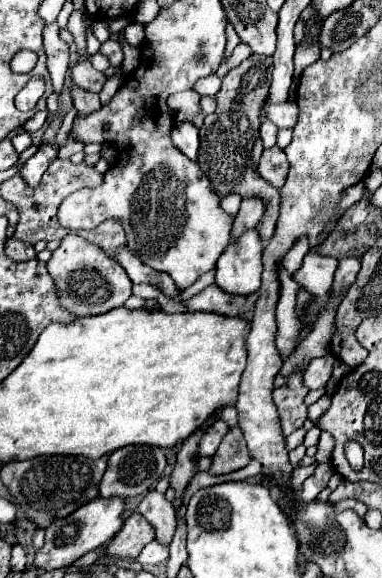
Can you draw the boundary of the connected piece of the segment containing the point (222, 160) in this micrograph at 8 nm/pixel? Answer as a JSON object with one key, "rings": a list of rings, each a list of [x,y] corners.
{"rings":[[[251,55],[245,59],[239,67],[231,69],[227,77],[223,79],[223,87],[217,93],[217,111],[205,117],[203,127],[199,129],[199,155],[197,165],[203,171],[203,175],[209,179],[211,189],[225,197],[229,193],[237,193],[241,197],[259,197],[265,203],[263,223],[257,225],[259,237],[263,245],[273,237],[275,223],[279,217],[279,189],[271,187],[257,171],[263,143],[259,137],[259,113],[269,97],[271,87],[271,57],[263,59],[259,55]]]}

